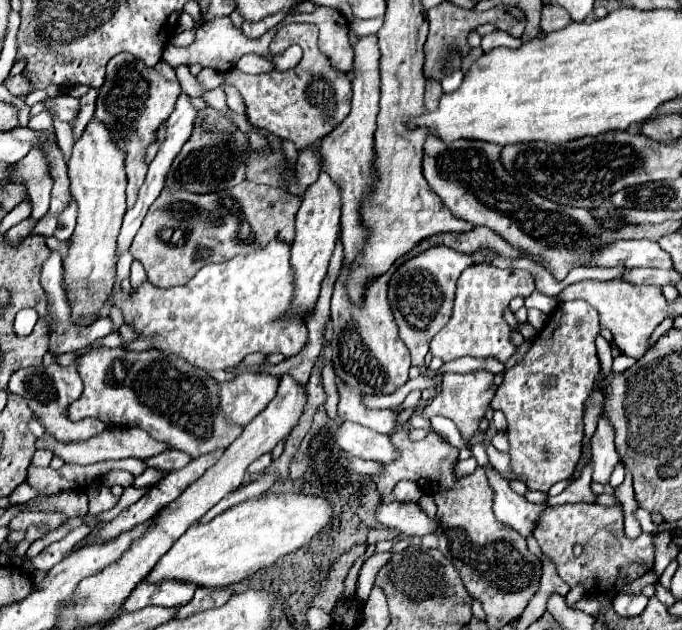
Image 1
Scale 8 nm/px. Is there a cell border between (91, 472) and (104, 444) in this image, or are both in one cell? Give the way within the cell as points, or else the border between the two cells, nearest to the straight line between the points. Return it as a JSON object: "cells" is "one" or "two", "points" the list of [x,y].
{"cells":"two","points":[[65,463],[88,465],[96,462],[101,462],[104,460],[121,460],[124,458],[131,457],[139,458],[140,460],[145,461]]}

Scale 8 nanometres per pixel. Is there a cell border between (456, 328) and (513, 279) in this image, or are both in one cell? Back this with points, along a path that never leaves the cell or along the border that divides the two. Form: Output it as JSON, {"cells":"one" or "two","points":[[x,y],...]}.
{"cells":"one","points":[[472,336],[484,307]]}

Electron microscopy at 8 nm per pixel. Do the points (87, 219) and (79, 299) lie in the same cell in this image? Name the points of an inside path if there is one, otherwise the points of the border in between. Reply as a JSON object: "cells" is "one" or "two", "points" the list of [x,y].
{"cells":"one","points":[[83,259]]}

